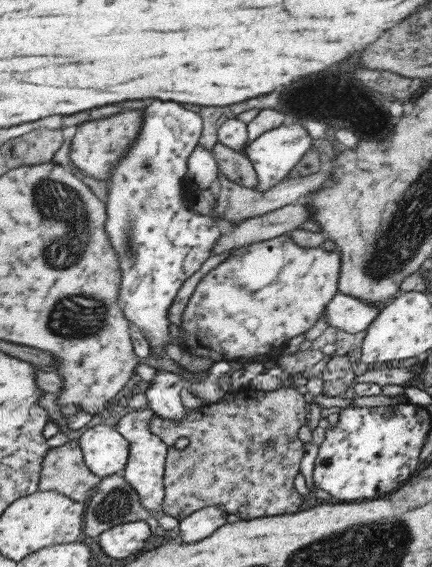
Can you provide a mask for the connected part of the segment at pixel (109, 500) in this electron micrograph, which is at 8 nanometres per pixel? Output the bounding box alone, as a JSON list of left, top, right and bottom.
[81,473,151,537]

